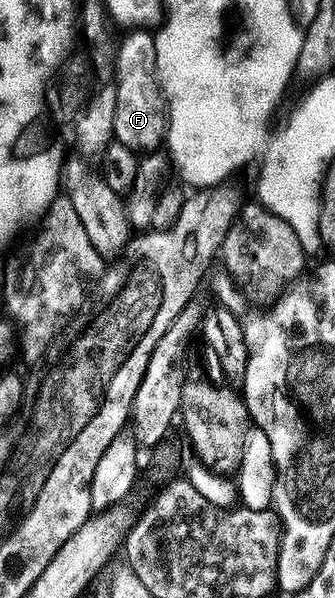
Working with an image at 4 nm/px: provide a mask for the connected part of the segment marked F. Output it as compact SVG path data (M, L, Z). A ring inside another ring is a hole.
M132 30L127 33L129 36L124 41L119 41L116 55L114 57L114 72L116 68L116 81L114 81L114 87L116 90L116 105L114 106L114 138L126 146L130 146L132 151L137 154L148 154L156 148L165 143L167 133L167 105L164 103L164 91L160 89L160 79L156 73L156 58L155 58L155 40L156 37L151 31L148 30Z

